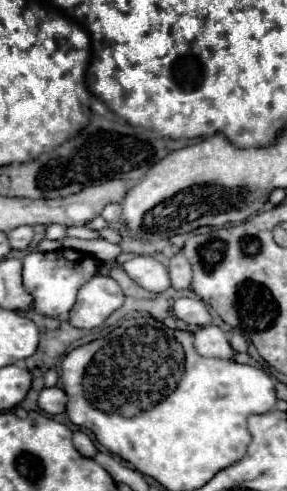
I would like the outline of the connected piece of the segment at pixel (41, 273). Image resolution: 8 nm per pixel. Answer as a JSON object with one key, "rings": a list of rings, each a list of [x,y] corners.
{"rings":[[[61,248],[57,252],[29,252],[23,258],[23,284],[27,286],[27,290],[31,290],[35,298],[33,310],[51,318],[61,318],[69,314],[79,288],[87,284],[93,276],[109,276],[109,268],[93,256],[77,250]]]}

